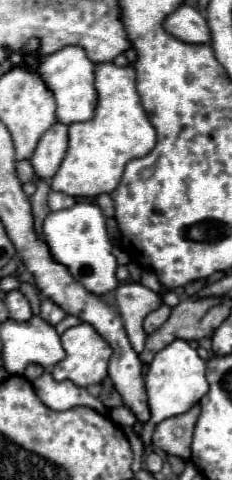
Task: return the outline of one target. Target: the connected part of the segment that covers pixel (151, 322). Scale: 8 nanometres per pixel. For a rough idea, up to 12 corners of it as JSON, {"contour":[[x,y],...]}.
{"contour":[[161,305],[145,317],[145,333],[157,331],[169,317],[169,307]]}

